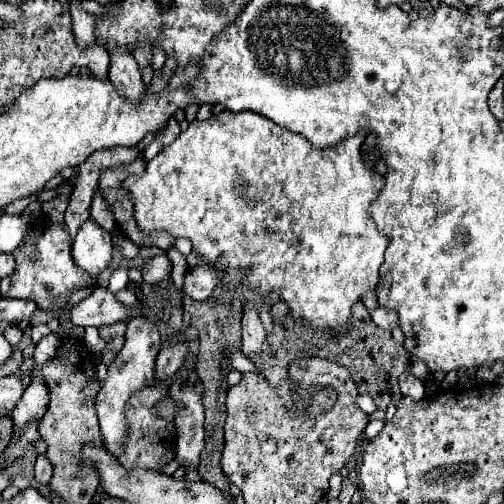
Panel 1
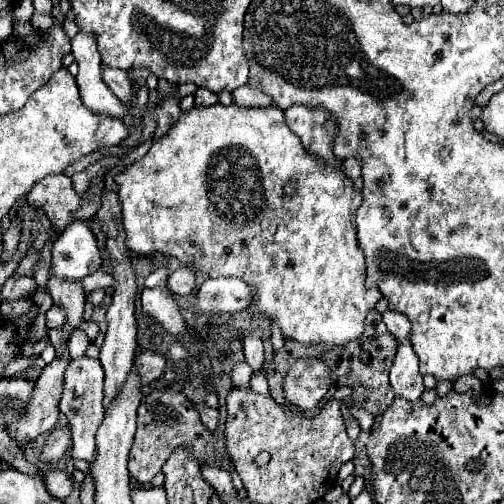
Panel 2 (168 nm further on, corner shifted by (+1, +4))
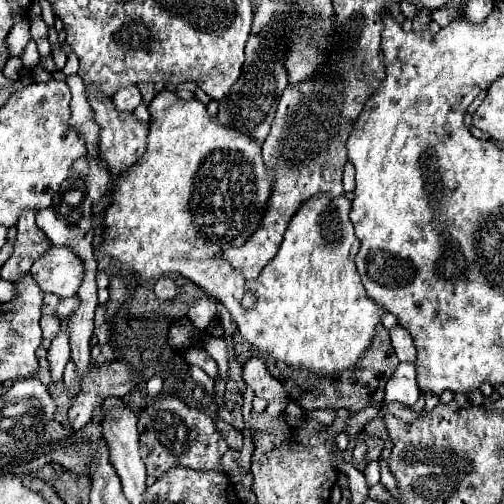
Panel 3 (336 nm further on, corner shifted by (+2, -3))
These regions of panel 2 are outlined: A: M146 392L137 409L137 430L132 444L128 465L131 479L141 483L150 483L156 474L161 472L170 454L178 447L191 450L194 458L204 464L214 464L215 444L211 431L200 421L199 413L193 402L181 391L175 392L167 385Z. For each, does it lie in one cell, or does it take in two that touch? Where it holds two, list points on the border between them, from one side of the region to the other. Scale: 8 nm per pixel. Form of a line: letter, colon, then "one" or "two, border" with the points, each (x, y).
A: one

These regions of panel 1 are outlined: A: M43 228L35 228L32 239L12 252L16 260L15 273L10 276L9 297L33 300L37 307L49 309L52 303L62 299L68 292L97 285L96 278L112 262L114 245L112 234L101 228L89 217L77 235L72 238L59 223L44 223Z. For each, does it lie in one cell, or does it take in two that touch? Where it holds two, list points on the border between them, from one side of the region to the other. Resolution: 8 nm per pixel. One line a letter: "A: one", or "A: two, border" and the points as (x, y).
A: two, border (73, 238), (70, 252), (72, 261), (95, 278)

